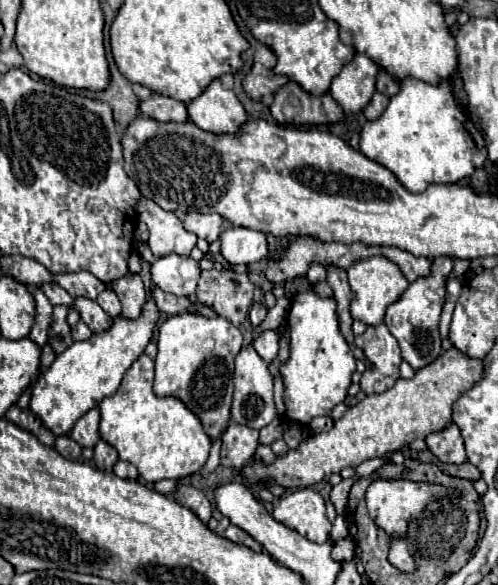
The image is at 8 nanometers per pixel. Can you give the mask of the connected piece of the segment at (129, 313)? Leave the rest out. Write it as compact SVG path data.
M140 275L120 277L112 283L112 287L122 301L122 313L120 315L124 319L138 319L142 313L142 307L146 303L146 291L144 291Z

